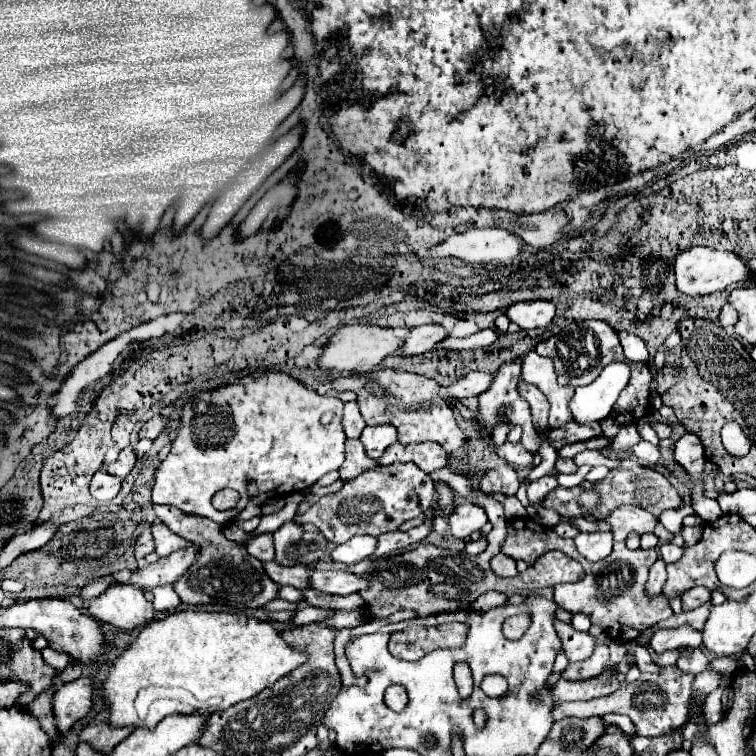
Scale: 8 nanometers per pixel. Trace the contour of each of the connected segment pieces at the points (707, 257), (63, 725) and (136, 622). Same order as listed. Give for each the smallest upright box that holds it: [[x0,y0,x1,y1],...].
[[674,246,752,296],[52,678,92,734],[86,584,154,632]]

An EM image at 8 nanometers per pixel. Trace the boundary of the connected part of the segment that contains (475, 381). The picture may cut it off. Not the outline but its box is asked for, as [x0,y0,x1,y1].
[446,372,492,402]

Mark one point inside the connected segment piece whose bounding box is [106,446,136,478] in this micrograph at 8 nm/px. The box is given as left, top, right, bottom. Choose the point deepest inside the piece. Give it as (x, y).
(124, 463)

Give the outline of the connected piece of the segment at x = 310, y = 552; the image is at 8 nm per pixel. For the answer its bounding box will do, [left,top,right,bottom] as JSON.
[274,522,326,566]

